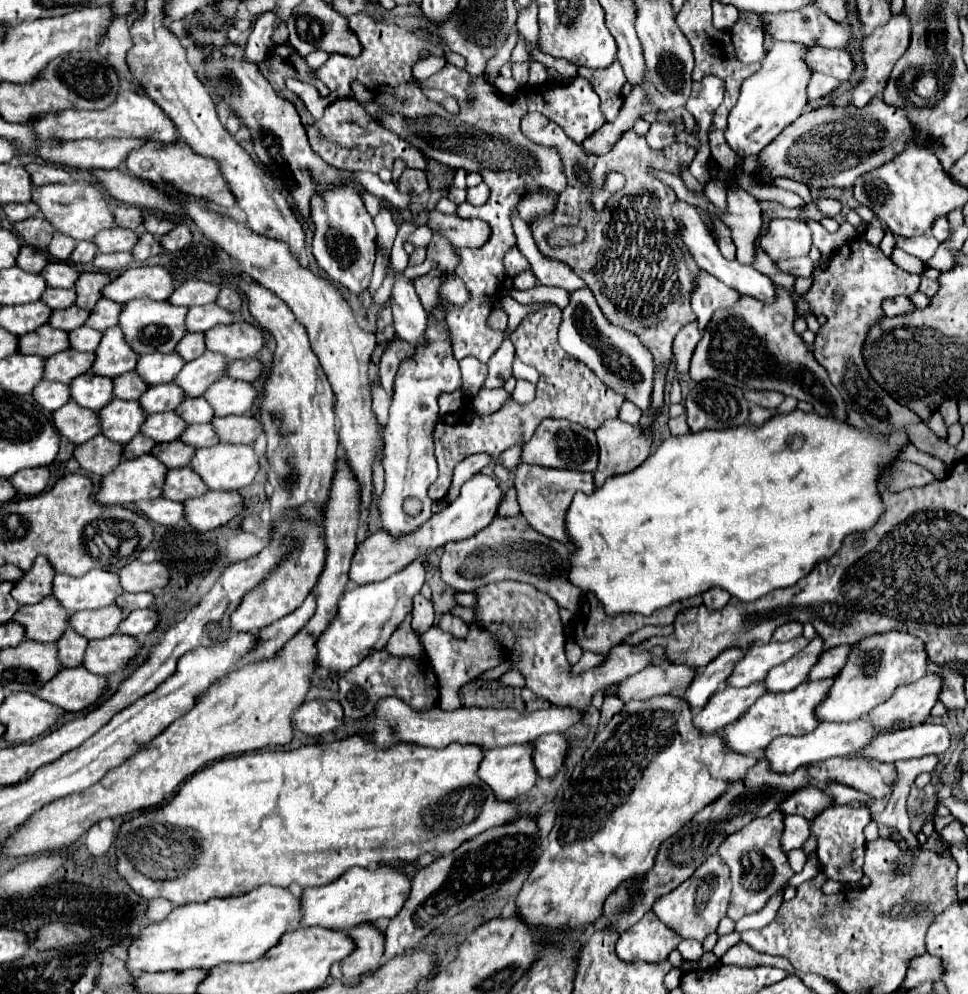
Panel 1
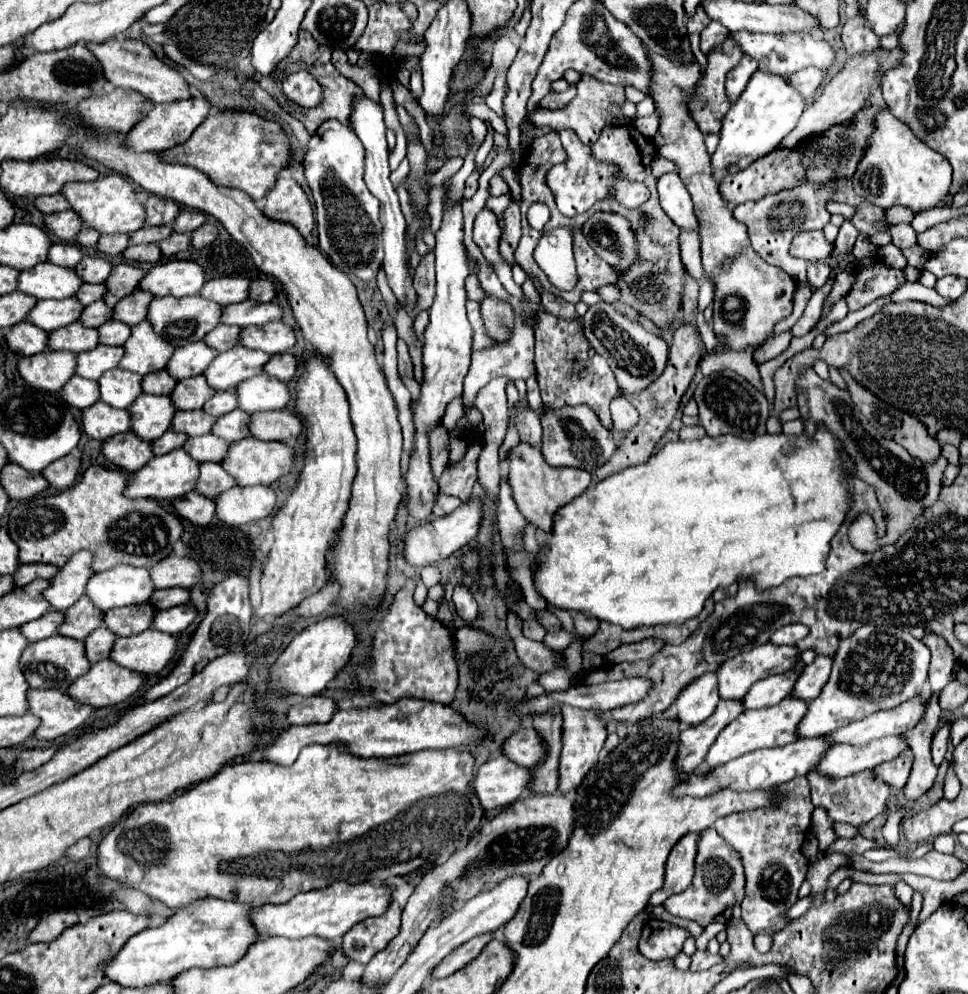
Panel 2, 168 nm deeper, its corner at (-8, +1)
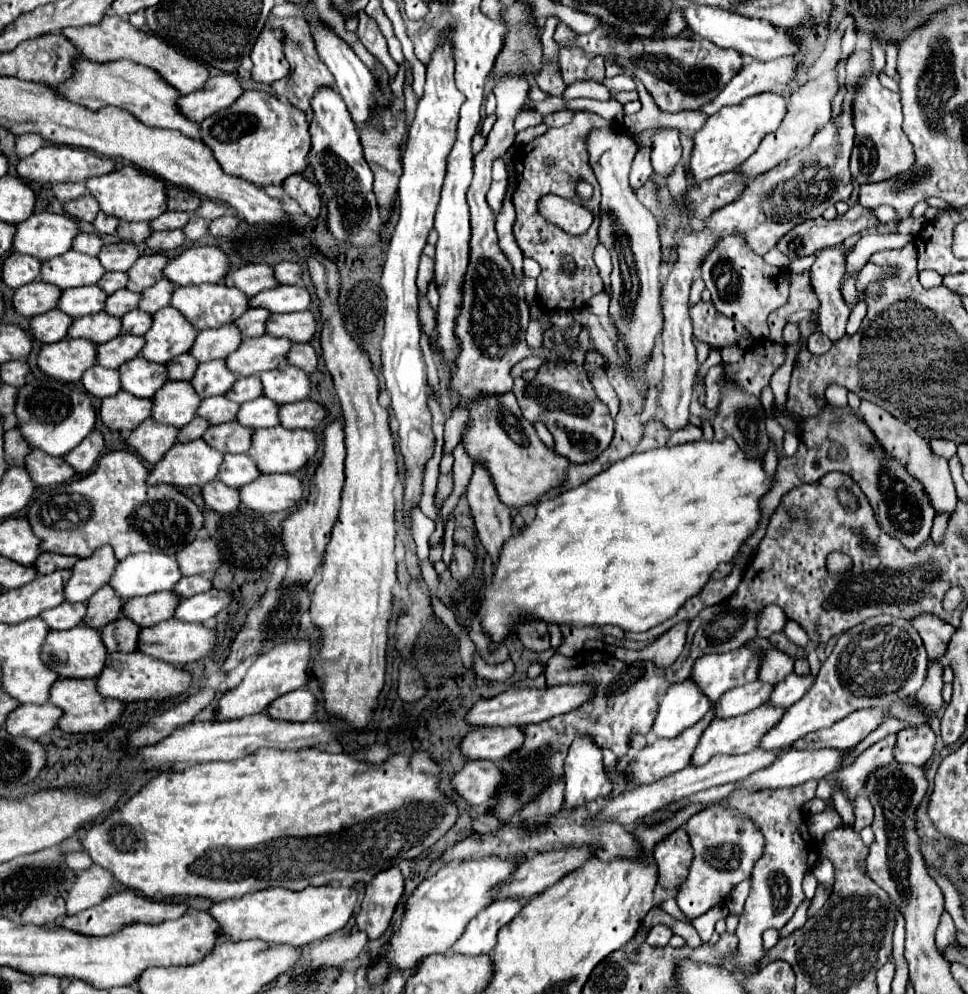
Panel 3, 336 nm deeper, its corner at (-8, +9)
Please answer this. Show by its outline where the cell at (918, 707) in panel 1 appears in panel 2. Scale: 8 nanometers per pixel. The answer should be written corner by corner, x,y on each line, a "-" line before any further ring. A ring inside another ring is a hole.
916,697
900,703
894,709
888,711
876,711
860,721
854,721
852,725
846,725
844,729
838,729
830,735
832,743
848,743
848,745
862,745
878,737
886,735
902,735
910,729
914,729
924,713
926,713
928,699

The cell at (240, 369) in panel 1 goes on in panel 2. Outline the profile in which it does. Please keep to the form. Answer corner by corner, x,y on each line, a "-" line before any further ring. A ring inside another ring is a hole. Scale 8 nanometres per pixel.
276,353
264,365
264,373
272,375
272,377
276,377
280,381
288,381
296,373
296,359
290,353

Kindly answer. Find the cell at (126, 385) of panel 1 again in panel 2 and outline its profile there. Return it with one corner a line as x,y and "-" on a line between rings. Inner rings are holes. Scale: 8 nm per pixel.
156,371
156,373
148,373
142,379
144,385
144,393
152,393
152,395
170,395
170,391
176,385
176,379
172,379
168,375
168,371

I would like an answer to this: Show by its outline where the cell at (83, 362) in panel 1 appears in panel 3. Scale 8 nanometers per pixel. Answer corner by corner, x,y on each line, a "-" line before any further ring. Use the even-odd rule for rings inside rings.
124,333
108,343
98,345
98,363
108,369
118,369
124,365
124,361
140,355
140,349
144,349
144,337

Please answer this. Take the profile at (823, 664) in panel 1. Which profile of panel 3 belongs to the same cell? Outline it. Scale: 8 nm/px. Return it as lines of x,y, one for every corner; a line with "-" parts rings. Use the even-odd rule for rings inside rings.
792,673
782,683
778,683
774,687
772,697
768,699
768,705
780,707
780,709
788,709
790,705
794,705
796,701
802,699
802,695
810,689
812,683
814,683
812,677
800,677
796,673

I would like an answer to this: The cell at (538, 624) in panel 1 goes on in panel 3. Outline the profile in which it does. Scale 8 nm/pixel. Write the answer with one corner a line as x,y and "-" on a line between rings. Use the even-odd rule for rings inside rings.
580,737
570,745
564,771
566,809
576,809
588,801
608,797
612,793
612,783
602,765
602,751
596,749
588,737

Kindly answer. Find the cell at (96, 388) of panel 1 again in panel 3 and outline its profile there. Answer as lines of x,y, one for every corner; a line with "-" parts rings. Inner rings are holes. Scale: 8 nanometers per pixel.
134,357
120,367
122,389
136,397
154,397
154,393
168,381
166,365

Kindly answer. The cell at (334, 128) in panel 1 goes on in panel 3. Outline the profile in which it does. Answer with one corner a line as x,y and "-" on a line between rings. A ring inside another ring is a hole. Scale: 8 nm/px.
288,17
288,19
272,19
272,27
280,27
284,31
284,41
282,41
282,49
284,55
290,63
290,75
286,79
276,81
272,87
276,89
276,93
284,99
288,99
292,105
296,105
302,111
308,111
310,107
310,99
316,93
316,89
320,87
332,87
332,73
328,73
328,67
318,59
316,53
316,43
314,37
308,29
308,23
302,17

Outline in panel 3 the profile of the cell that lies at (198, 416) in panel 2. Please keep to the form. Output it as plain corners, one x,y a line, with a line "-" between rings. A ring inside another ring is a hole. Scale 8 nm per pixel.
206,397
198,407
198,417
204,417
212,425
218,425
218,423
236,419
238,409
240,405
236,405
234,401
228,401
228,397

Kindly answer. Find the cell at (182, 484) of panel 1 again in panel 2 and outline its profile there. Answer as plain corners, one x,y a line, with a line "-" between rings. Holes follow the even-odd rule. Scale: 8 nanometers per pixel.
202,463
200,465
200,477
196,483
196,493
202,493
206,497
216,497
220,491
226,491
234,487
234,479
222,469
220,463

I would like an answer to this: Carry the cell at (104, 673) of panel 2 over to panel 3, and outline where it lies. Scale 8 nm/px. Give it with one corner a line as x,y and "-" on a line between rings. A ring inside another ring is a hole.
110,653
106,667
102,675
96,681
98,693
102,697
112,697
120,701
148,701
148,699
166,699
166,697
176,697
188,691
192,683
192,675
184,669
178,669
170,663
164,663
160,659
148,657
146,653

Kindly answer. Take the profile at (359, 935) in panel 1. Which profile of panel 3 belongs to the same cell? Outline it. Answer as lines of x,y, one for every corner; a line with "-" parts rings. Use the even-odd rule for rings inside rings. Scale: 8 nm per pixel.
396,865
392,869
384,869
384,873
378,873
366,885
364,899
356,913
356,923
362,931
368,933
370,939
382,937
382,933
390,927
390,919
402,893
404,879

